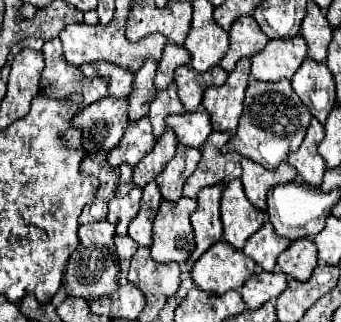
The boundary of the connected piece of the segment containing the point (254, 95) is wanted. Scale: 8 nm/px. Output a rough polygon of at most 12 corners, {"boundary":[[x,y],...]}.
{"boundary":[[287,79],[249,81],[225,145],[275,169],[299,149],[309,109]]}

